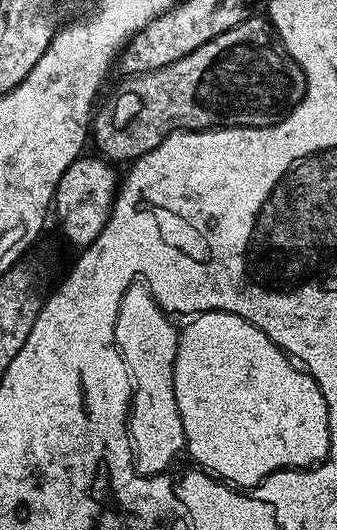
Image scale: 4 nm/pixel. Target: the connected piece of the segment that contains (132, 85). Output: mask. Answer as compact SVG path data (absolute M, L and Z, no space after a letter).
M253 16L242 20L242 24L230 28L226 32L222 32L222 36L202 44L202 48L190 52L190 56L182 56L182 60L174 60L174 64L151 70L145 74L128 76L123 80L125 82L117 88L116 95L104 107L101 105L95 111L90 123L91 141L93 143L96 141L97 148L101 150L97 151L113 164L121 164L120 162L131 164L135 162L136 159L143 156L146 152L158 148L158 144L162 144L162 140L166 135L174 134L178 130L215 130L222 126L273 126L275 122L279 122L299 102L300 97L304 94L304 73L300 71L300 65L285 50L284 45L280 43L279 36L276 35L276 29L273 28L271 22L264 16Z

